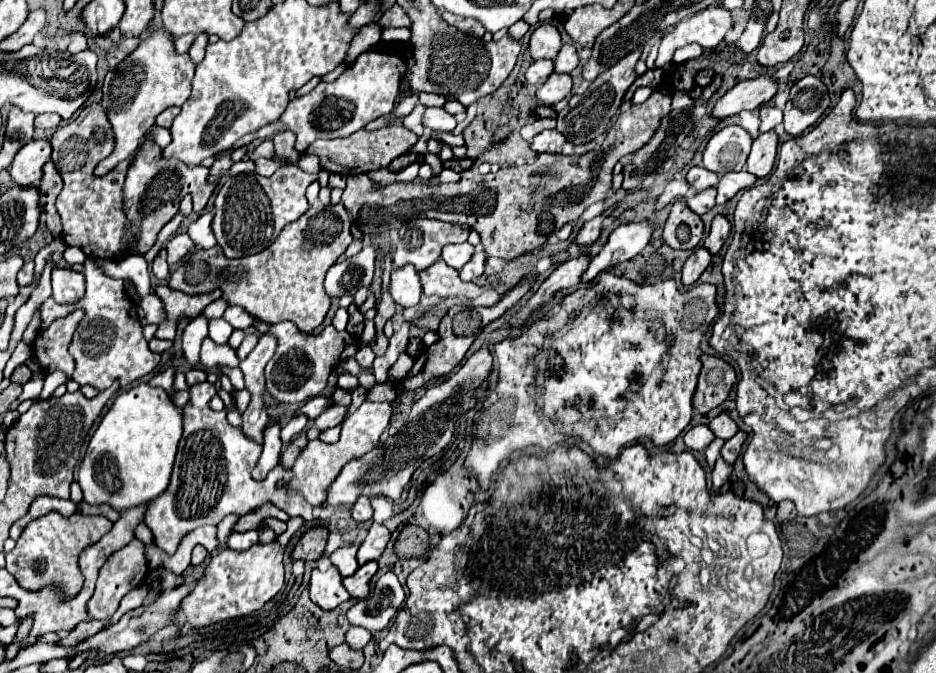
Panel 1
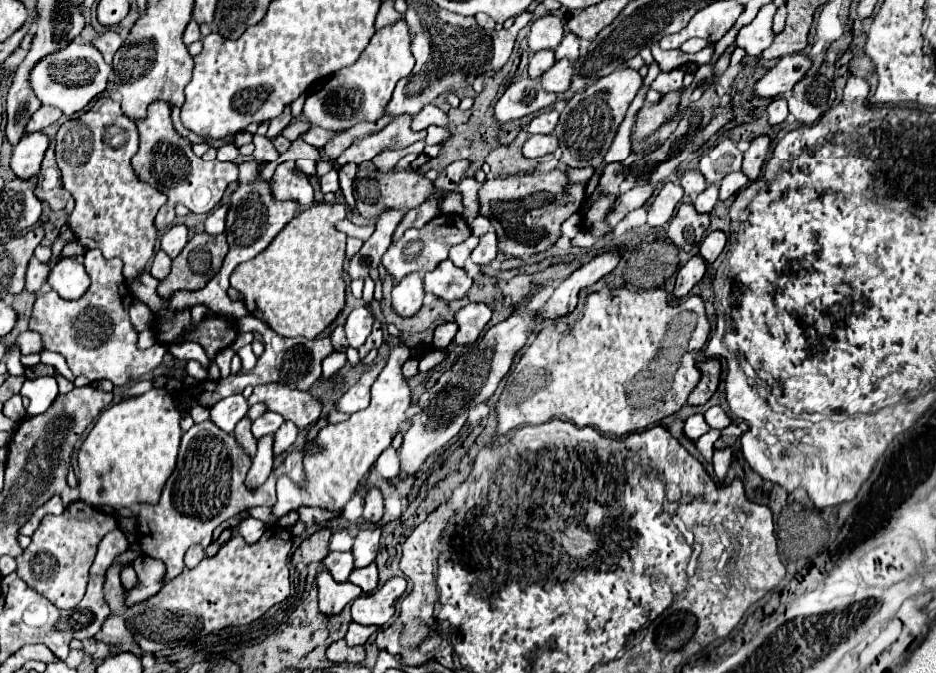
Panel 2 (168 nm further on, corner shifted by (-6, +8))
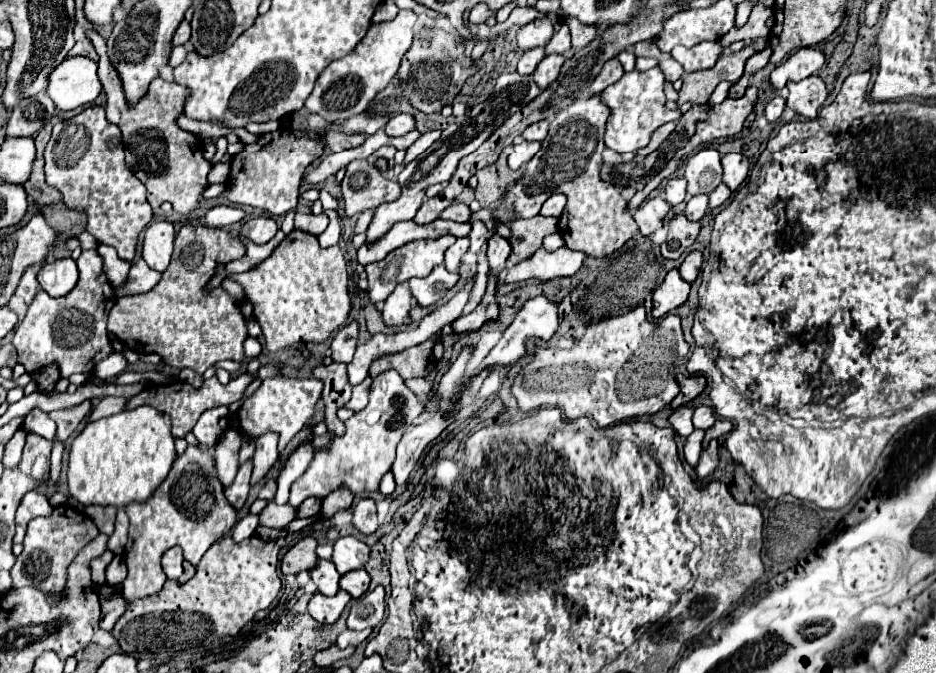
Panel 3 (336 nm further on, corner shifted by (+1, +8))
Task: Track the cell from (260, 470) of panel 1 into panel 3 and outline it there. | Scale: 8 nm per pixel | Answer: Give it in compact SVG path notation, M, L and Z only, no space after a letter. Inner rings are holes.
M249 458L237 472L233 484L225 490L225 496L229 498L229 502L237 508L241 508L249 496L251 490L251 470L253 470L253 460Z

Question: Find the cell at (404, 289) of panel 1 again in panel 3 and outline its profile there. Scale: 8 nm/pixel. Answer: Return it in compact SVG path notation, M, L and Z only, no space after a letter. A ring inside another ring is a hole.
M401 282L395 286L395 290L389 294L389 298L383 304L383 320L387 326L401 326L409 322L409 310L413 306L413 296L407 286L407 282Z

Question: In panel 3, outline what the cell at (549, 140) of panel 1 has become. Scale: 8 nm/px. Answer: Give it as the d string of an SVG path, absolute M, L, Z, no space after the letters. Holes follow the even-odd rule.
M519 140L517 144L513 144L511 154L509 154L509 168L511 170L519 170L523 164L527 164L541 148L541 142L527 142L527 140Z

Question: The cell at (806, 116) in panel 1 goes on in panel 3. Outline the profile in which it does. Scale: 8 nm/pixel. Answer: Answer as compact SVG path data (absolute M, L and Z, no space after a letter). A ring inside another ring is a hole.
M809 76L801 82L787 82L787 88L787 108L809 120L817 118L817 112L827 98L825 82L819 76Z

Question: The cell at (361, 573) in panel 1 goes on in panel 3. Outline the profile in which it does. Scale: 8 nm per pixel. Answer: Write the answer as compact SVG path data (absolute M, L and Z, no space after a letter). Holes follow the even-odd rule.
M361 568L361 570L351 570L351 572L343 574L339 586L341 586L345 592L349 592L353 598L361 598L361 596L367 592L369 582L371 582L371 578L369 578L367 570Z

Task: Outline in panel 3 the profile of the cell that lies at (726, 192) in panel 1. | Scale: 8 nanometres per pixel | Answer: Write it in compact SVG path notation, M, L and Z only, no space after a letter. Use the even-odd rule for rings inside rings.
M719 184L719 186L709 194L709 206L711 206L711 208L719 208L719 206L723 206L729 198L731 198L729 186L727 186L727 184Z

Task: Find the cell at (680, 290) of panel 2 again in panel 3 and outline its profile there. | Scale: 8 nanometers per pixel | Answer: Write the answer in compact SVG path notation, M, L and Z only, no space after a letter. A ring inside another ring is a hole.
M677 268L667 272L663 284L653 294L653 312L655 312L655 318L661 318L663 314L667 314L673 308L681 306L687 300L687 296L689 296L689 288L691 288L691 284L681 278Z

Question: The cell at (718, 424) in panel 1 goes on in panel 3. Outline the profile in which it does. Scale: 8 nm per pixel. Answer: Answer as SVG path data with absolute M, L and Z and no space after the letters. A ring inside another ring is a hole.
M699 406L695 408L695 414L693 414L693 424L695 428L703 428L703 430L709 430L713 424L715 424L715 412L713 408L709 406Z

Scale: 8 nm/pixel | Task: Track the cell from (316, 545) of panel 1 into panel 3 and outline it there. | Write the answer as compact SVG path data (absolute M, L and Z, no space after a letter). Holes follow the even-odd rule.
M307 536L299 540L293 548L289 548L289 552L283 556L281 562L283 574L297 574L301 570L311 570L317 564L315 548L317 548L317 540L313 536Z

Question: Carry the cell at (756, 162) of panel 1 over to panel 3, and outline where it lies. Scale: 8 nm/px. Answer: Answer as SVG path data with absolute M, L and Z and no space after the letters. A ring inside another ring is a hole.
M723 154L723 182L735 192L747 178L749 158L743 154Z

